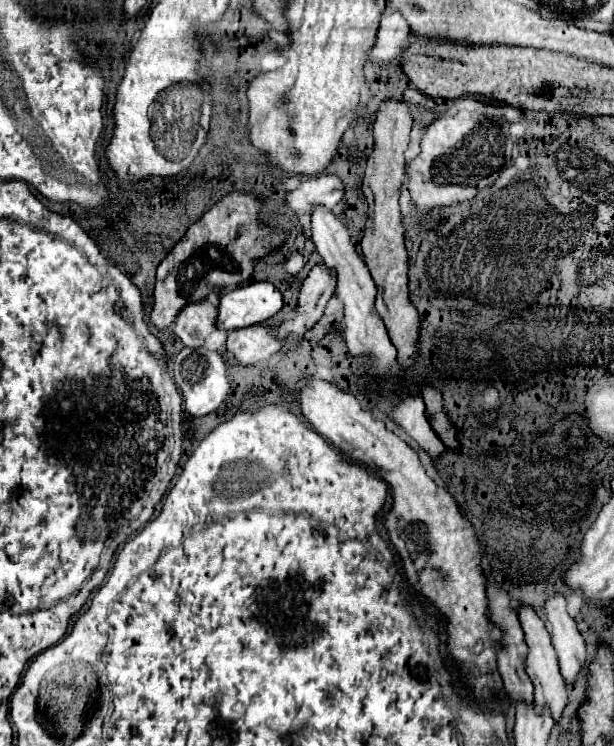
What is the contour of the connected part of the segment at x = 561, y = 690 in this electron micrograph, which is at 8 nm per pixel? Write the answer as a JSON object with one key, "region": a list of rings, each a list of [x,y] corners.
{"region":[[[519,603],[519,621],[523,625],[523,631],[525,631],[525,643],[529,647],[529,653],[525,657],[525,667],[527,667],[527,675],[531,677],[533,685],[535,685],[535,701],[537,701],[537,707],[541,705],[547,705],[549,711],[553,713],[555,721],[561,717],[565,705],[567,705],[567,685],[559,673],[559,663],[557,663],[557,655],[555,655],[555,649],[551,645],[551,637],[545,629],[545,623],[543,619],[529,607],[529,605],[523,605]]]}

